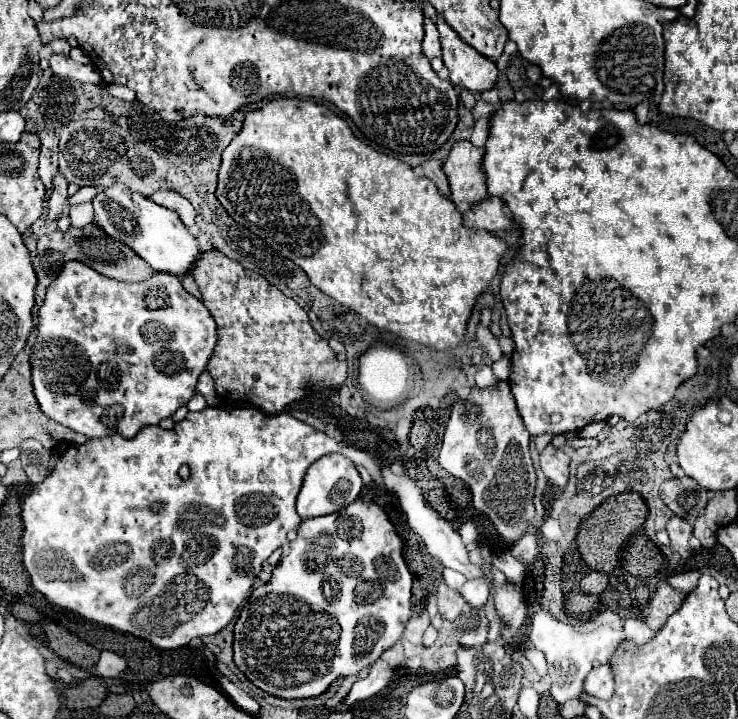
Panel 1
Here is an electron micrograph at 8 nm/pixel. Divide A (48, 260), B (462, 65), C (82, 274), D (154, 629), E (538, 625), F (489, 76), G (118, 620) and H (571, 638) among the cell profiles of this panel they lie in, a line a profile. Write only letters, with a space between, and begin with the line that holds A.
A
B F
C
D G
E H

